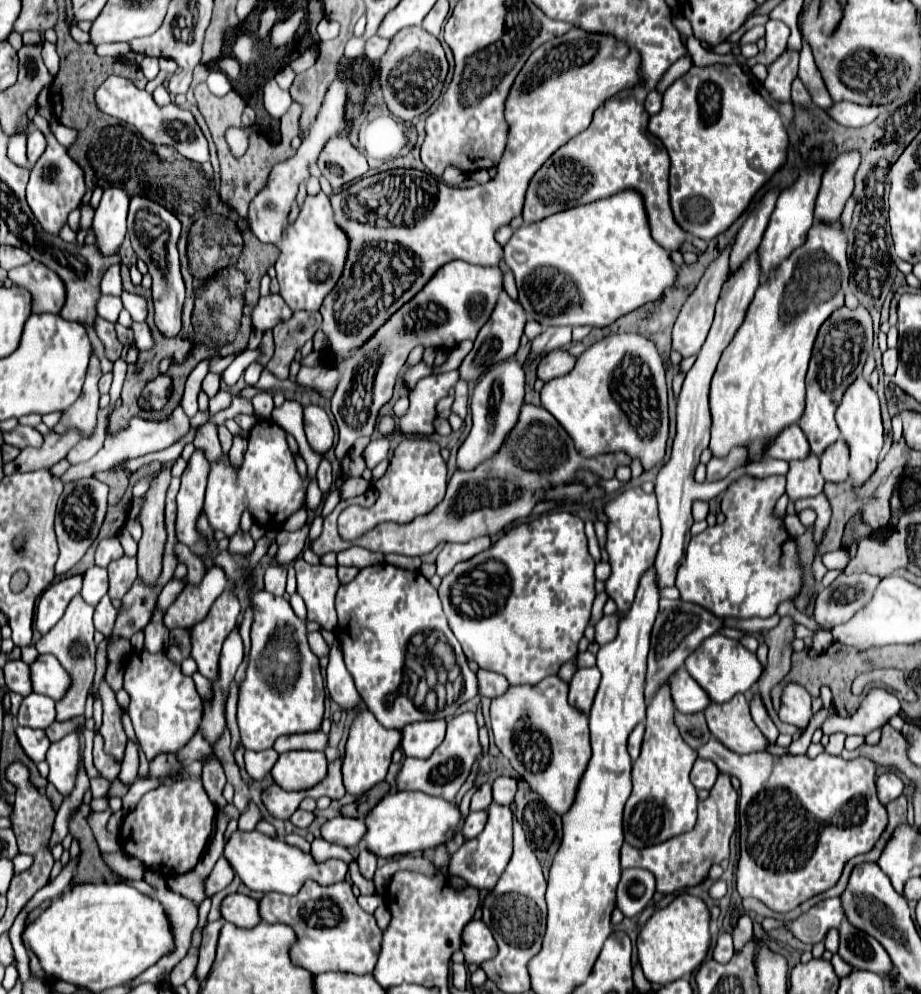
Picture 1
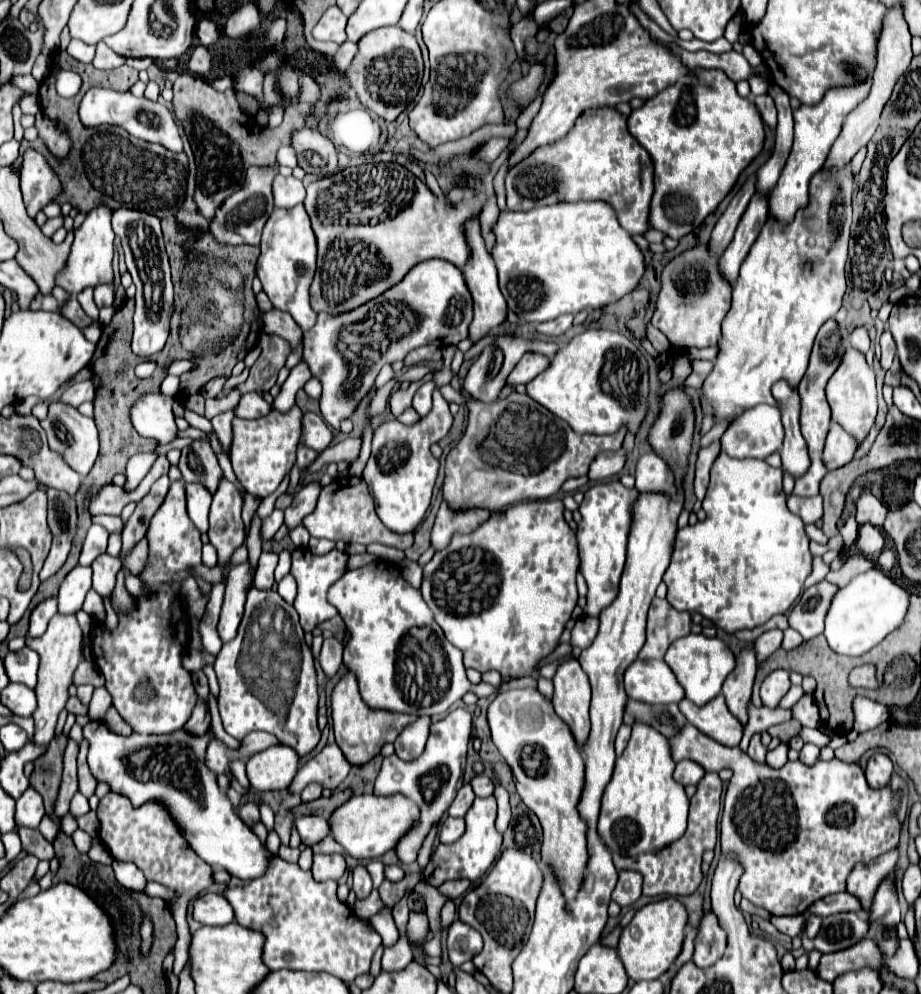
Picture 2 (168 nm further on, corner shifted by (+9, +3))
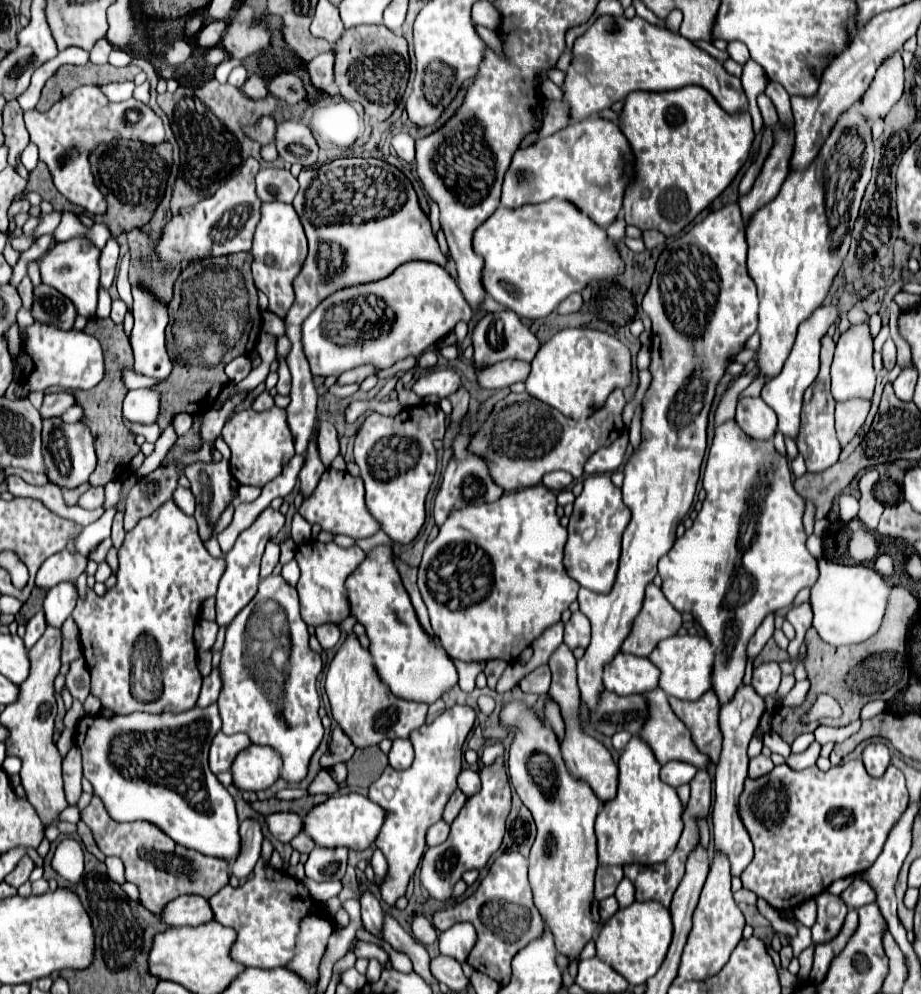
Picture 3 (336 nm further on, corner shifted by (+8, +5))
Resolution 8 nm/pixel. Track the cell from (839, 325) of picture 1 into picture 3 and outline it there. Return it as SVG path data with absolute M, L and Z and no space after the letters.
M829 335L823 337L821 341L821 371L815 379L815 383L805 391L803 395L803 411L801 411L801 425L799 425L799 435L797 435L797 449L805 457L807 471L825 471L833 463L837 463L839 453L841 453L841 443L835 435L833 427L833 397L829 393L829 367L833 359L835 343Z

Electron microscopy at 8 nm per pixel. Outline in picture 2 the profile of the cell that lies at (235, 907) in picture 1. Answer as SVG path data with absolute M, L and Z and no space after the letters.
M206 893L194 903L194 919L202 925L228 925L236 921L234 909L224 895Z

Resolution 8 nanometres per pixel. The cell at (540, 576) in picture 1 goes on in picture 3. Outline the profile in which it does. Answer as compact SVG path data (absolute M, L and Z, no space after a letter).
M545 485L525 487L515 493L505 493L495 503L453 509L439 527L439 535L427 543L417 585L429 609L431 627L451 657L461 661L503 659L513 663L533 639L547 627L559 623L561 613L577 599L579 585L565 575L565 567L561 565L567 533L555 509L555 493Z

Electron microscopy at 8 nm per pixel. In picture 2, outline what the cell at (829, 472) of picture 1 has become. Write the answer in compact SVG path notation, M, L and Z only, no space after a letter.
M832 423L822 453L826 469L834 471L844 467L854 457L854 451L856 451L856 443L852 443L852 435L848 435L838 423Z

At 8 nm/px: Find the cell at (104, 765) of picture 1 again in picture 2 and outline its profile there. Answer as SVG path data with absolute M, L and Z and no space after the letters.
M82 741L82 743L80 743L80 753L78 753L78 781L80 781L80 793L82 793L84 797L92 797L94 791L96 791L98 781L96 781L94 775L90 773L86 755L88 755L88 741Z

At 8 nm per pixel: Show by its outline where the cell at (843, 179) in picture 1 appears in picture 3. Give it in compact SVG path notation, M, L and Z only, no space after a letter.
M895 53L885 65L881 65L873 79L873 85L863 95L865 117L869 117L869 121L885 117L889 109L899 101L901 93L903 93L903 61L901 53Z

